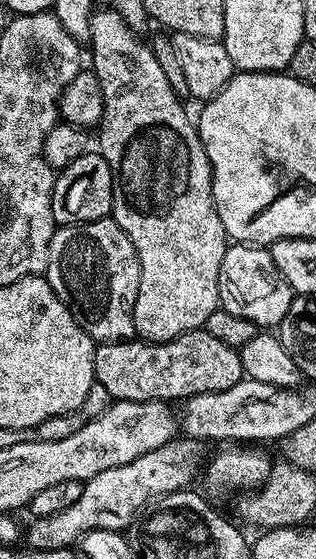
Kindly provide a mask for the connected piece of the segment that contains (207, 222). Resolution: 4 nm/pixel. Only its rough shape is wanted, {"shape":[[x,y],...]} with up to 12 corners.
{"shape":[[147,43],[111,130],[187,137],[186,190],[112,188],[140,263],[132,327],[159,342],[220,307],[230,237],[193,117]]}

